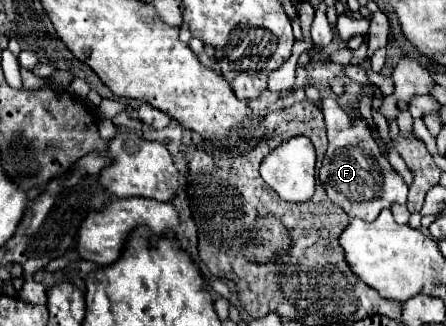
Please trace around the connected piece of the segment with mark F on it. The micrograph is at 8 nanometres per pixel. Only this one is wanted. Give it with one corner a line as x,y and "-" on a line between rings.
325,99
325,125
329,149
321,163
319,181
335,205
339,205
349,217
375,221
383,207
391,207
391,203
407,203
409,187
403,177
395,173
387,157
381,155
363,117
351,117
343,111
337,99

